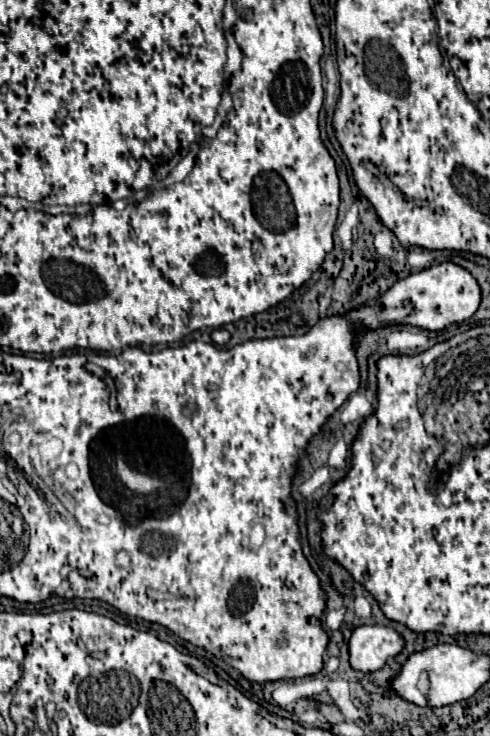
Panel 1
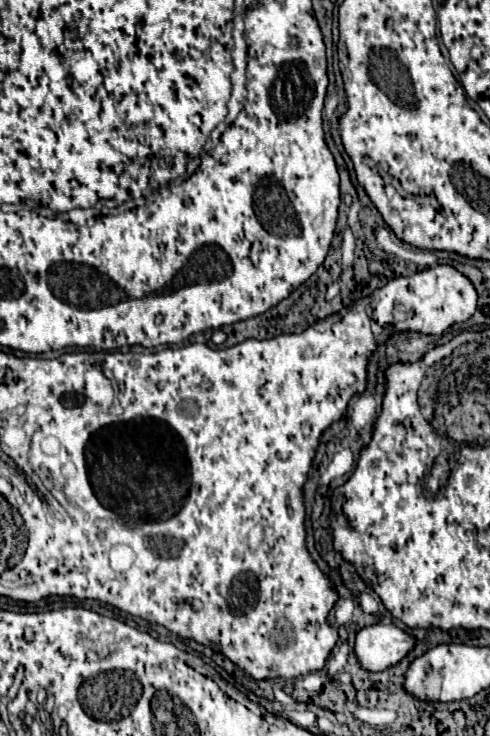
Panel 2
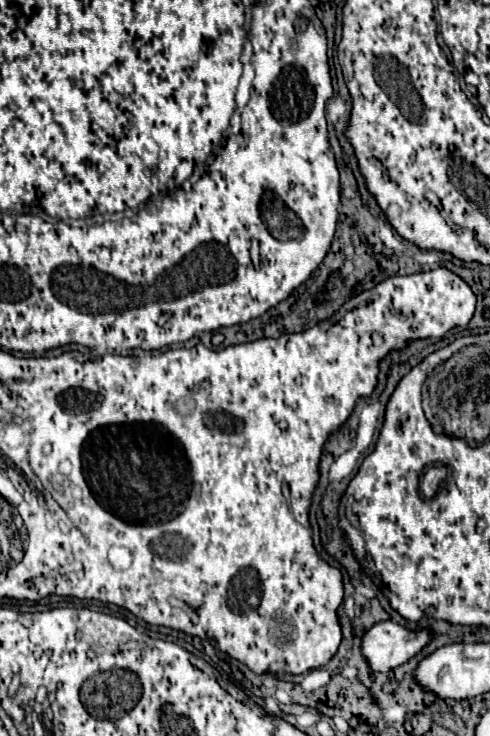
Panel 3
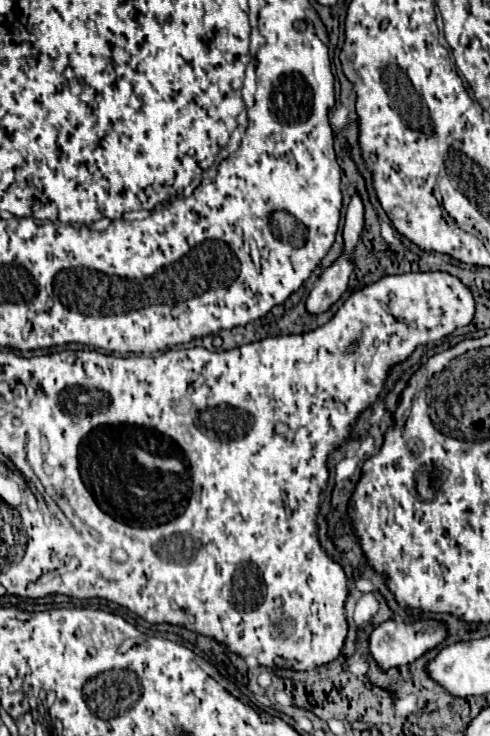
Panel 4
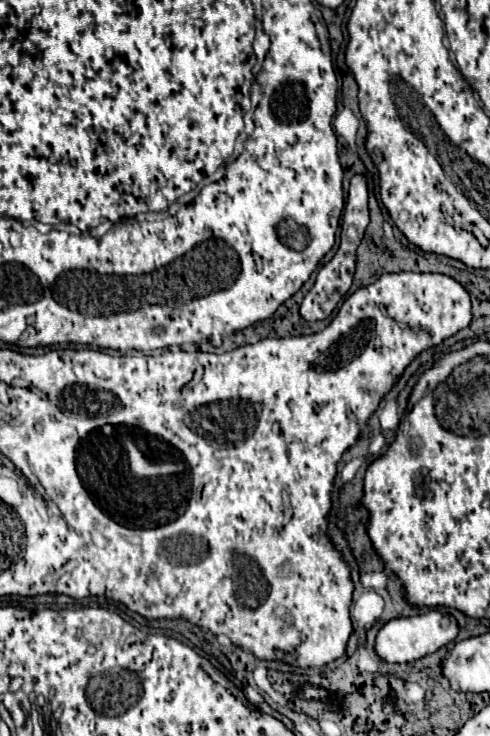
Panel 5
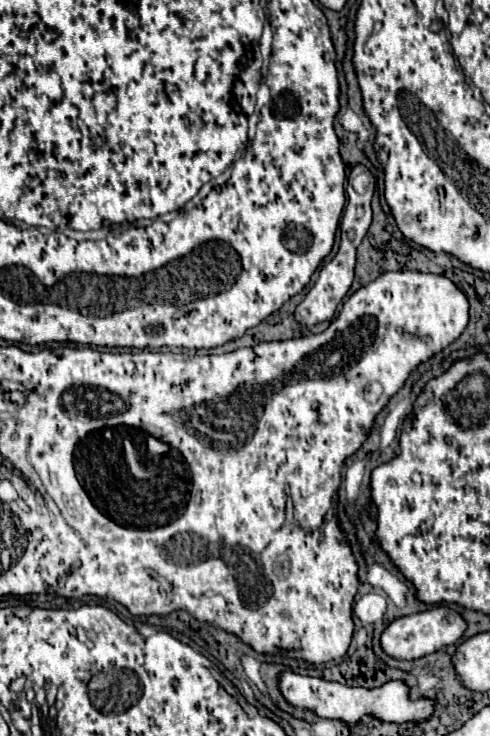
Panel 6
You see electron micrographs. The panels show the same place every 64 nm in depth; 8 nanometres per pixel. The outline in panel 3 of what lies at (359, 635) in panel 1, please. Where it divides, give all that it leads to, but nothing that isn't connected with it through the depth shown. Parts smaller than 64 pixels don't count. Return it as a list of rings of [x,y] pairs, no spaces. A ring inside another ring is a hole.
[[[392,620],[374,624],[362,638],[362,654],[376,672],[388,672],[406,664],[426,644],[430,644],[432,632],[428,628],[408,630]]]

